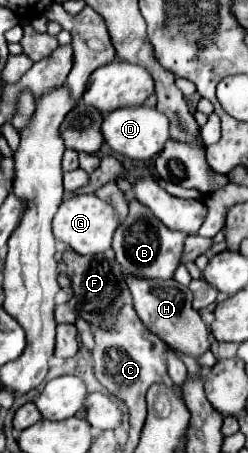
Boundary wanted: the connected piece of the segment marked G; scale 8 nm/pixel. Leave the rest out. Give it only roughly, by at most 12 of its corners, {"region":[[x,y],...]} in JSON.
{"region":[[97,195],[63,199],[55,239],[105,253],[121,221]]}

